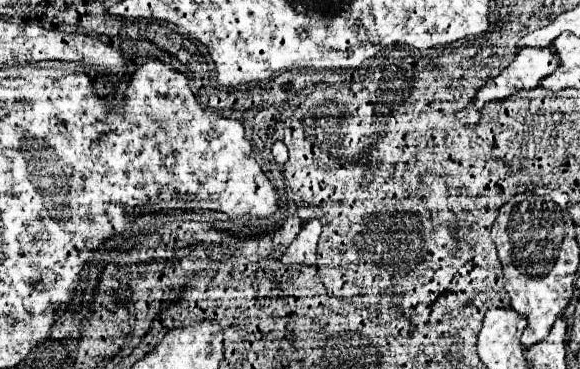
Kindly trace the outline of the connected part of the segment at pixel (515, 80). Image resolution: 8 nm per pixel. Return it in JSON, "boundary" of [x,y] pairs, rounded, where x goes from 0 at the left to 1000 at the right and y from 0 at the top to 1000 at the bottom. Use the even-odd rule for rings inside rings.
{"boundary":[[[953,125],[947,130],[898,130],[898,141],[888,152],[888,163],[850,217],[843,217],[833,238],[826,238],[826,249],[819,255],[816,276],[798,293],[795,304],[788,304],[788,320],[798,331],[798,336],[822,336],[826,320],[829,320],[829,298],[840,276],[853,276],[853,271],[871,271],[878,260],[884,260],[888,249],[895,244],[916,244],[916,238],[926,238],[929,222],[947,206],[953,190],[960,184],[960,146],[953,146]]]}

